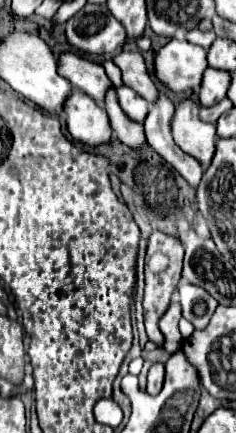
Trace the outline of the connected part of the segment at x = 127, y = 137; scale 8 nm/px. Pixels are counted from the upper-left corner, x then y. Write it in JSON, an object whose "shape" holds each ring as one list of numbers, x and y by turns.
{"shape":[[112,84,106,92,106,98,104,98,104,110,110,118,110,126,116,134,116,138,120,142,124,142,126,146,130,148,142,148,146,144,146,136,144,136,144,126,142,124,136,124,132,122,120,108,118,104,118,98,116,98,116,86]]}

